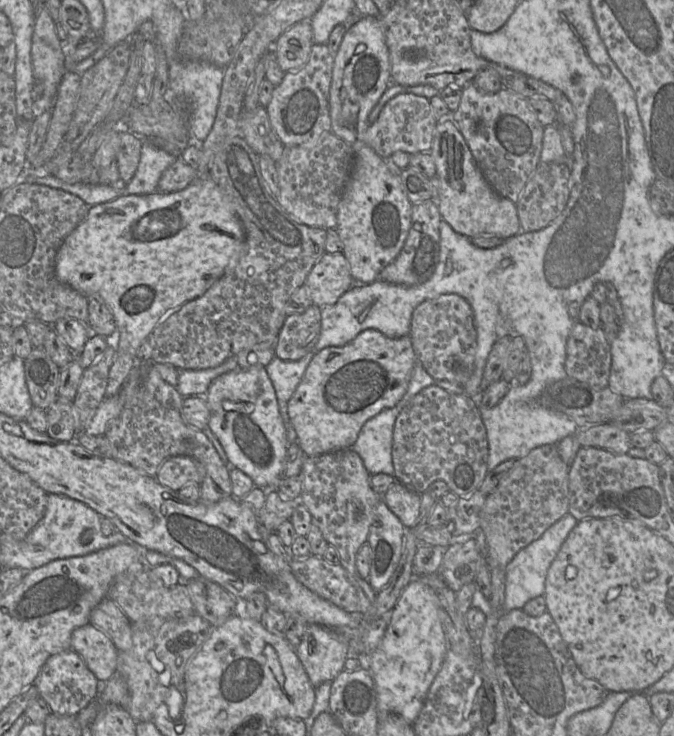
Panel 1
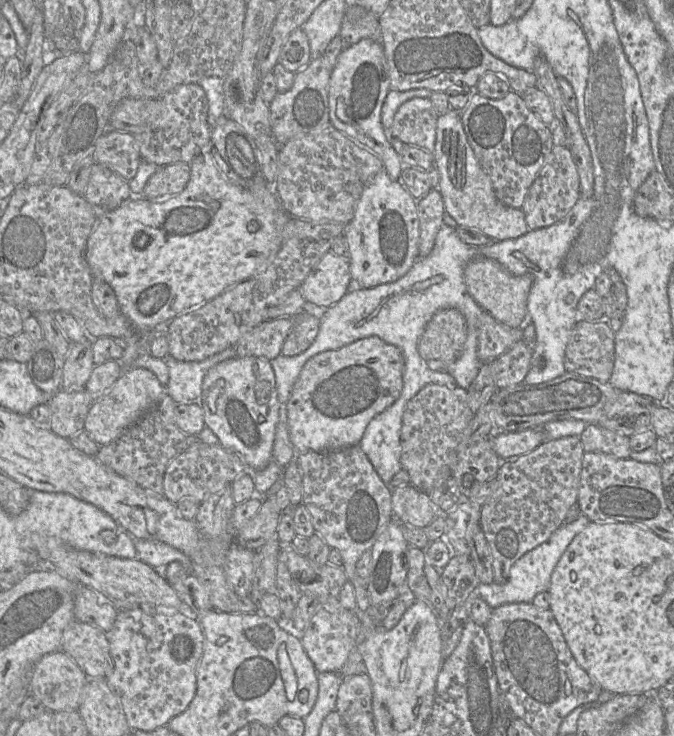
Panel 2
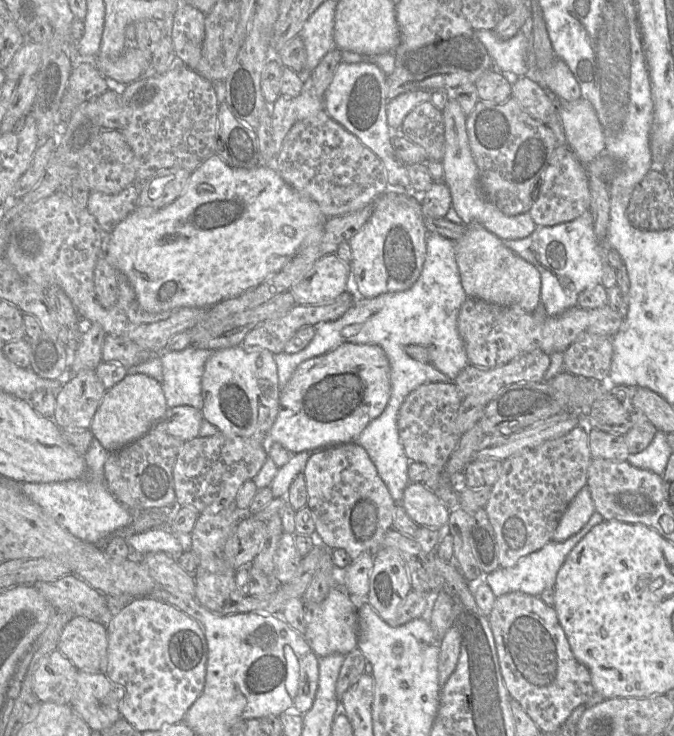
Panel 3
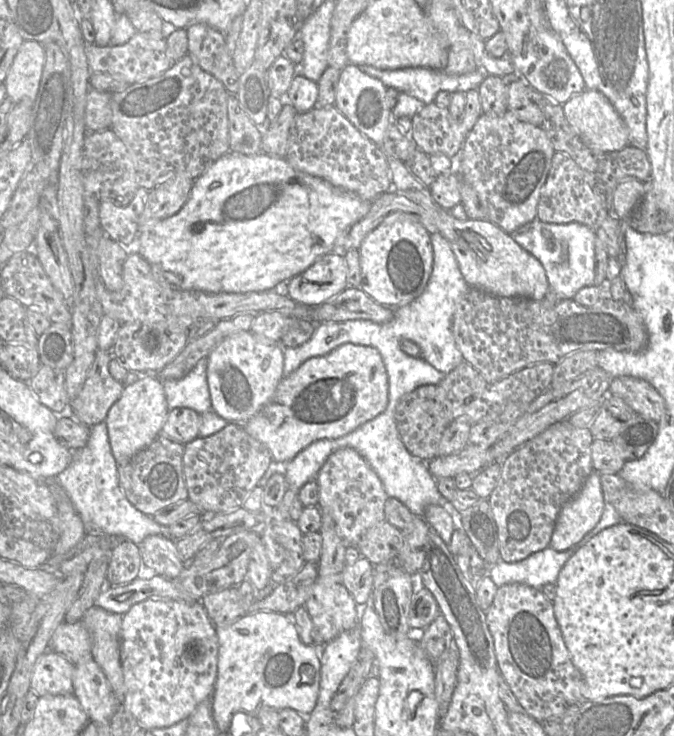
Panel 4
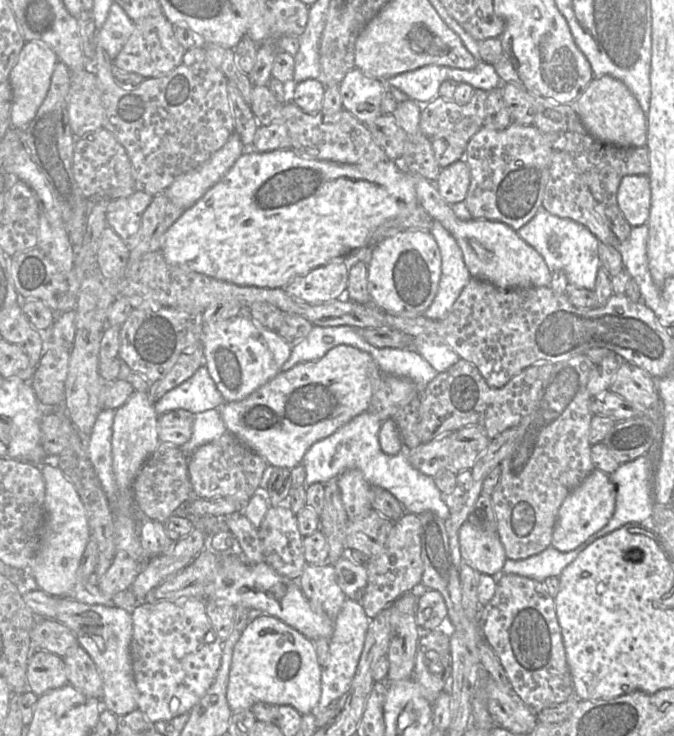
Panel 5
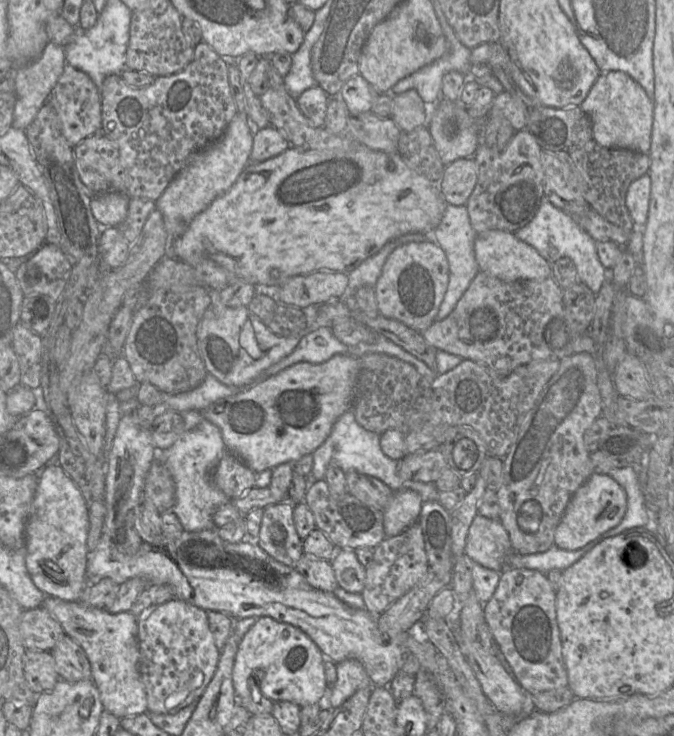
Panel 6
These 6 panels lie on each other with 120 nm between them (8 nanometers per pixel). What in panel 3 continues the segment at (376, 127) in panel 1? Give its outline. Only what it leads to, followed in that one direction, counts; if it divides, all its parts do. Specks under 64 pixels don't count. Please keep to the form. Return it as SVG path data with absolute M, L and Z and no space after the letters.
M430 100L417 105L406 115L400 131L424 148L429 160L442 160L445 152L443 113Z

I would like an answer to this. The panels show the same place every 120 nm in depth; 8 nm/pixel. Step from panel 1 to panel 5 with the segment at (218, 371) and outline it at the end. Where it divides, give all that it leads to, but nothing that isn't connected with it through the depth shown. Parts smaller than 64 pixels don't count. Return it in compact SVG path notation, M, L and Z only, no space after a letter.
M202 365L192 377L168 391L155 403L158 415L183 409L198 414L210 409L219 409L225 400L211 378L207 367Z

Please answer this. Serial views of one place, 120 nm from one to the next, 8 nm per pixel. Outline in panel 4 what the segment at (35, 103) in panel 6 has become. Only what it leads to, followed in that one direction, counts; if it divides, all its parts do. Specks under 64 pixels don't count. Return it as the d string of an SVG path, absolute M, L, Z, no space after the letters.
M24 40L5 79L6 94L13 104L28 98L35 101L45 65L43 44Z

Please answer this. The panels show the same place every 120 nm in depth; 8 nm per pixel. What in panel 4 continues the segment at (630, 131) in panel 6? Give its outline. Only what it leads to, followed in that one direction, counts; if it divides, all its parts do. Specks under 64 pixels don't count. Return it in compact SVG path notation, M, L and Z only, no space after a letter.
M585 89L565 102L564 115L581 141L595 151L612 152L629 146L629 130L610 101L599 91Z

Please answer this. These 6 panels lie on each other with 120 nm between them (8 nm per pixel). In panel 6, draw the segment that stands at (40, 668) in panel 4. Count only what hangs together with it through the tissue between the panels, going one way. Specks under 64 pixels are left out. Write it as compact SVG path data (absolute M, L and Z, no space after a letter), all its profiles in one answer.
M27 649L24 656L24 675L30 689L38 695L52 690L60 679L50 651Z

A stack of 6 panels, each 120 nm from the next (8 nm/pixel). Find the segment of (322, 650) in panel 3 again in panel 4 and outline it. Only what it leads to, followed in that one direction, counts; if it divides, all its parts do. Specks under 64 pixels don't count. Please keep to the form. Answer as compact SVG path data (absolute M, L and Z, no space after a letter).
M341 573L318 576L305 608L324 643L358 626L357 604L343 585Z

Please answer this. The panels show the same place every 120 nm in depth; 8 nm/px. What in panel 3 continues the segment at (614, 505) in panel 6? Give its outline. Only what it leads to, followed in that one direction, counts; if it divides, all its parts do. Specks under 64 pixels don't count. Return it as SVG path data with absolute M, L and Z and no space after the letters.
M585 485L570 502L556 527L552 540L563 542L578 533L595 512L589 488Z

